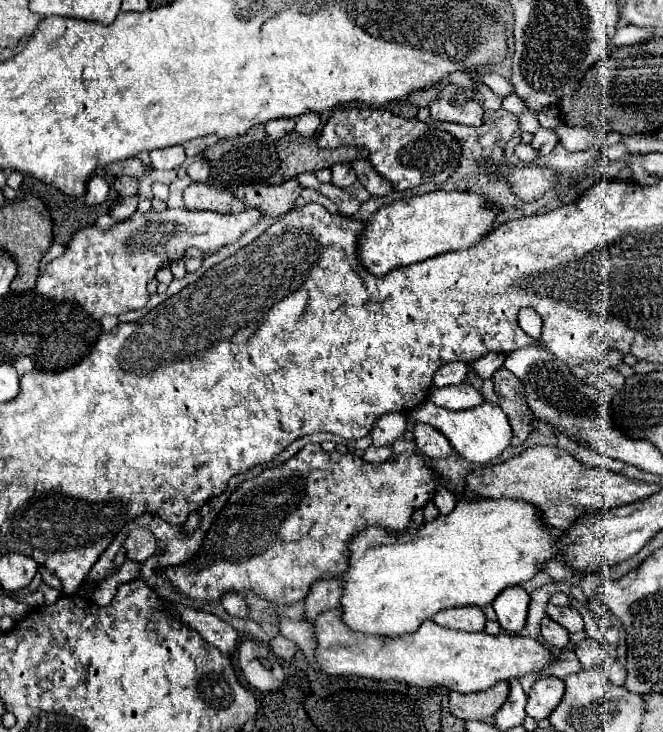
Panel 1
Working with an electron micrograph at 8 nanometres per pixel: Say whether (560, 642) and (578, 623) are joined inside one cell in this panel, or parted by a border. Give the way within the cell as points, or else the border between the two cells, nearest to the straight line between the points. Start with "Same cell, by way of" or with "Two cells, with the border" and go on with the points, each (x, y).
Two cells, with the border (547, 615), (571, 633)

